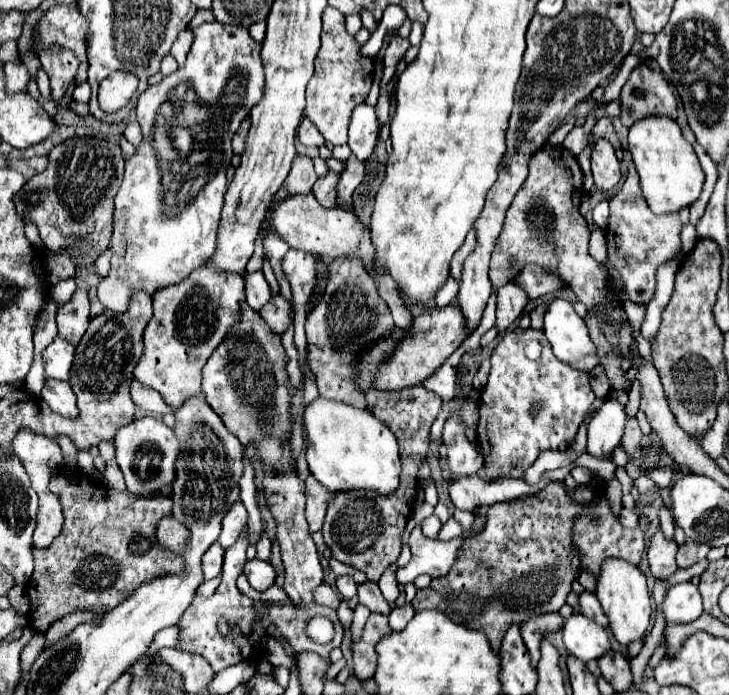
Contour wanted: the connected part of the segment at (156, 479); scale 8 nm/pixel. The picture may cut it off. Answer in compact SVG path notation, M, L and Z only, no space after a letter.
M155 416L137 418L135 422L119 428L115 434L117 448L117 464L125 476L127 492L137 496L155 494L161 486L171 484L175 478L175 458L179 456L179 440L175 432L165 426Z

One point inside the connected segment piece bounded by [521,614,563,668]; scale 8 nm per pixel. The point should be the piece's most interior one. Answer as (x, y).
(533, 630)

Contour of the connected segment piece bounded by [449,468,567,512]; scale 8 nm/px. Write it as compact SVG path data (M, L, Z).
M567 468L547 472L537 486L529 486L523 480L515 480L515 478L485 482L479 476L457 476L449 482L449 496L457 508L477 512L485 504L497 504L503 500L515 500L519 496L529 496L533 492L539 492L551 480L563 480L565 476L567 476Z

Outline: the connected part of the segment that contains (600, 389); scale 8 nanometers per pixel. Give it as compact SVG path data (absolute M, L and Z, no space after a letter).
M599 364L590 373L590 385L596 398L603 399L607 397L610 391L610 384L604 368Z

